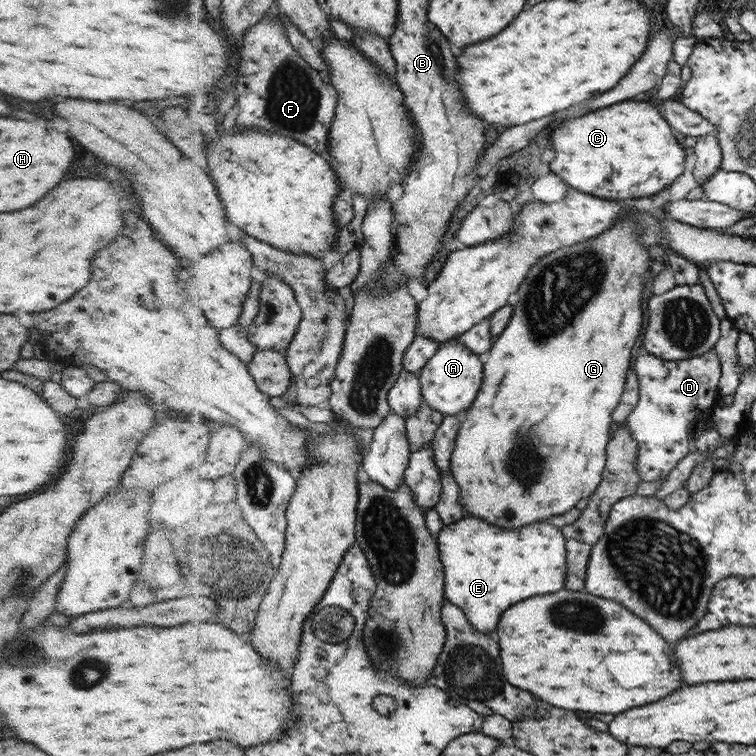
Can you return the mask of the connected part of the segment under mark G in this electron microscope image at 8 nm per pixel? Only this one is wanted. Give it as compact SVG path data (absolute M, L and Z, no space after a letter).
M632 214L630 218L626 216L626 218L622 218L620 222L616 222L616 228L612 228L612 232L607 231L608 234L596 236L596 238L585 241L583 244L586 246L596 246L596 248L576 248L576 245L560 248L555 250L555 253L548 254L547 257L544 257L538 261L538 265L536 265L531 272L528 273L526 280L524 280L523 284L520 285L520 289L517 291L520 300L516 302L514 306L514 312L512 313L512 317L510 317L510 322L506 325L506 328L497 336L493 342L492 348L490 349L490 354L488 354L488 360L483 364L483 386L479 390L478 396L475 398L474 404L471 405L470 409L466 410L466 414L463 416L463 422L460 423L460 429L458 429L458 437L456 437L456 447L454 447L454 451L452 451L452 457L450 457L450 472L455 476L455 480L459 483L461 492L461 501L463 510L467 512L466 516L474 516L474 518L486 518L484 522L492 522L492 526L500 526L500 528L506 528L506 530L516 530L516 528L522 528L522 526L526 524L532 524L532 522L545 521L549 516L556 516L558 514L564 514L570 510L575 509L575 507L581 506L584 502L586 502L589 496L595 492L598 488L600 481L603 480L603 472L604 472L604 462L607 462L607 448L606 444L608 444L608 440L610 440L610 426L612 426L612 412L615 412L615 409L618 408L620 404L620 396L623 396L626 388L626 374L628 374L628 368L630 368L630 354L632 354L632 348L634 348L634 344L636 344L636 338L638 338L638 334L640 334L640 330L642 330L642 322L644 322L644 312L642 312L642 284L644 284L644 280L642 280L642 274L648 270L648 252L646 252L646 248L642 246L638 246L638 240L640 240L640 236L638 236L638 232L634 232L634 226L636 223L640 224L640 222L636 222L634 220L636 218L636 214Z

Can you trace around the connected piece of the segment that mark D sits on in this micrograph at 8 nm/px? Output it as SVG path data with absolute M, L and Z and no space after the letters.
M712 348L700 356L672 361L658 355L644 354L636 358L633 372L639 375L639 398L626 426L638 442L636 472L644 482L666 478L672 469L687 456L690 436L698 424L698 416L710 412L718 396L720 360Z

